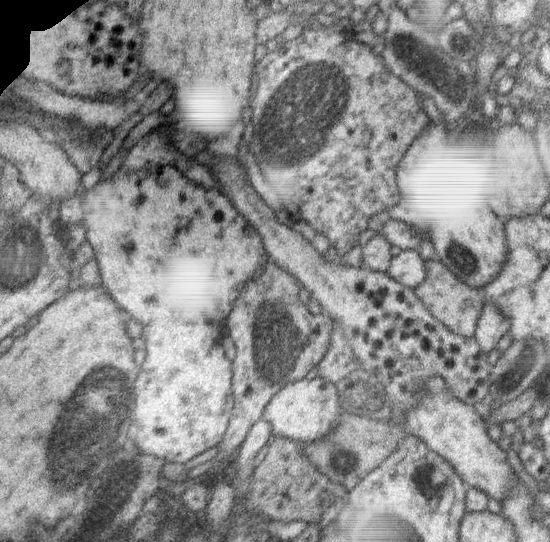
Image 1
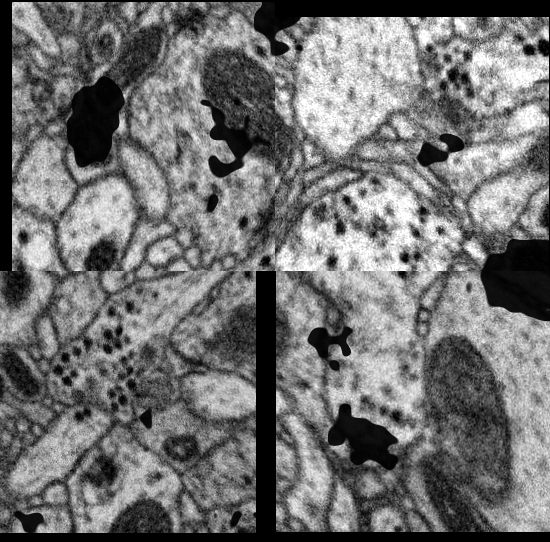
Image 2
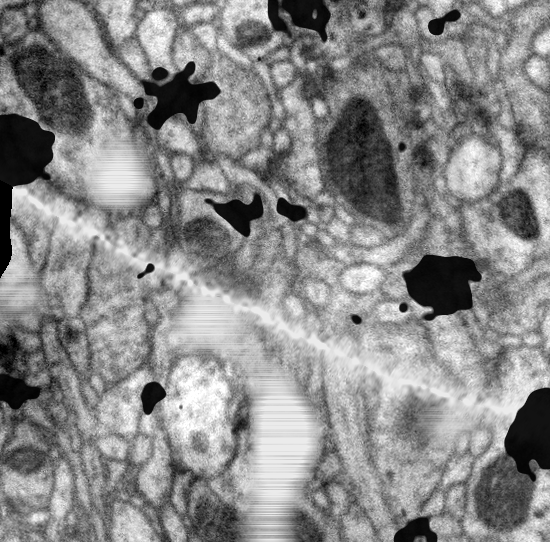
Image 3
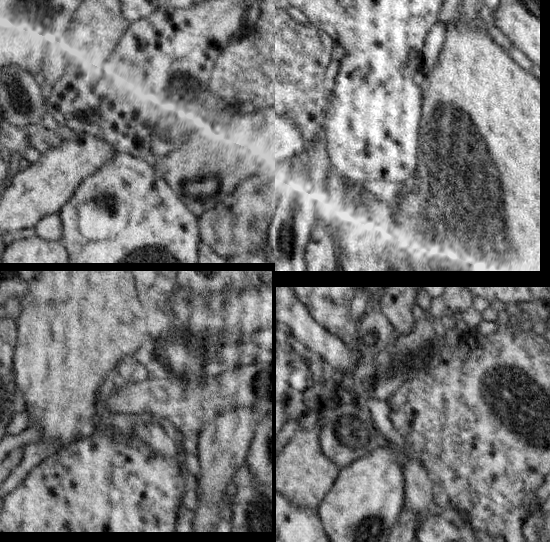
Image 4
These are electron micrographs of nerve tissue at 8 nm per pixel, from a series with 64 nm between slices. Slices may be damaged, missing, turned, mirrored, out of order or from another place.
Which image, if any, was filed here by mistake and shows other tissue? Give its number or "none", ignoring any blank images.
3

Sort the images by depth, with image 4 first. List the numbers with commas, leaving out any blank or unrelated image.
4, 2, 1

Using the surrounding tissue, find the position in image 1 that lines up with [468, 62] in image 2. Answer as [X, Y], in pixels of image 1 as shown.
[85, 37]

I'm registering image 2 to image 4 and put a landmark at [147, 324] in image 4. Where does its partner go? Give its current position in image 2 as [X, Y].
[424, 86]

